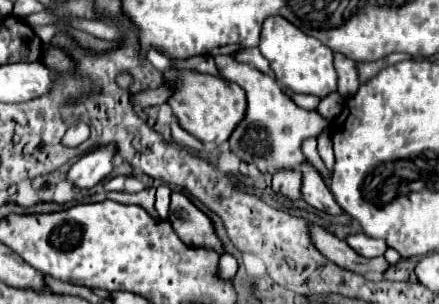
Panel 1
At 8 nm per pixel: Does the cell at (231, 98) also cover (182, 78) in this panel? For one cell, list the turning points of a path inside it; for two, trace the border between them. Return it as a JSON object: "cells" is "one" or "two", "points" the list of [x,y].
{"cells":"one","points":[[222,90]]}

